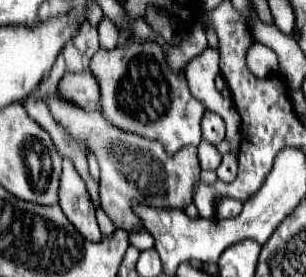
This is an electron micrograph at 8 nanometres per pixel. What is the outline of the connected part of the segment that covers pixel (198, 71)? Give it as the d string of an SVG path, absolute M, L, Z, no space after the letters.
M208 46L202 54L198 54L186 66L186 80L190 84L190 92L206 104L208 110L220 114L226 122L226 142L230 144L230 152L238 152L240 144L240 114L236 112L232 100L222 98L222 94L214 86L214 78L218 70L218 50Z

